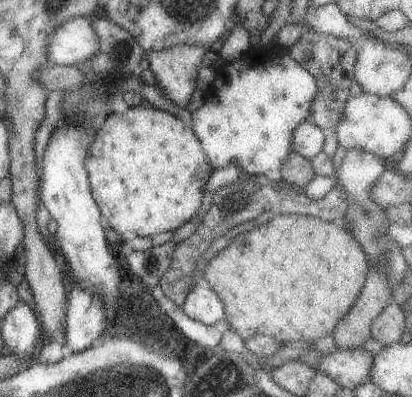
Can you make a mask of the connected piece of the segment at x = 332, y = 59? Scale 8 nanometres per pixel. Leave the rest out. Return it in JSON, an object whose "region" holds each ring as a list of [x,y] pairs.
{"region":[[[304,31],[300,39],[290,46],[289,54],[317,81],[318,95],[310,106],[310,115],[307,120],[322,129],[332,131],[343,118],[343,107],[350,96],[350,87],[354,81],[353,71],[357,60],[355,45],[346,38],[339,38],[332,34]]]}

